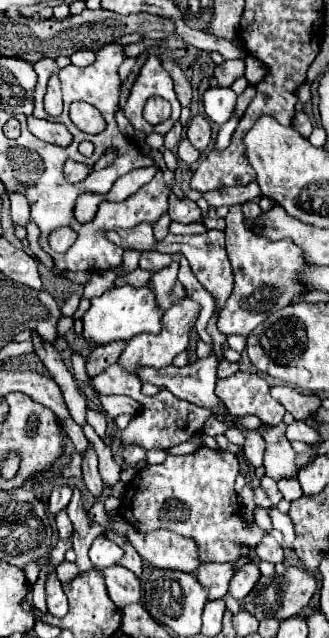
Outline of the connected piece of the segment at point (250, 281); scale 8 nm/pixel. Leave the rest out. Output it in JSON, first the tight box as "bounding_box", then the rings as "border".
{"bounding_box":[217,206,305,336],"border":[[[241,206],[229,208],[229,214],[225,218],[227,228],[227,254],[233,266],[235,274],[235,288],[225,302],[225,308],[219,312],[217,328],[221,334],[239,334],[249,336],[265,318],[269,318],[273,312],[281,310],[283,306],[291,304],[295,296],[299,296],[305,286],[297,282],[301,266],[305,266],[303,252],[293,244],[293,240],[277,240],[269,242],[263,236],[253,234],[243,224],[243,212]]]}

